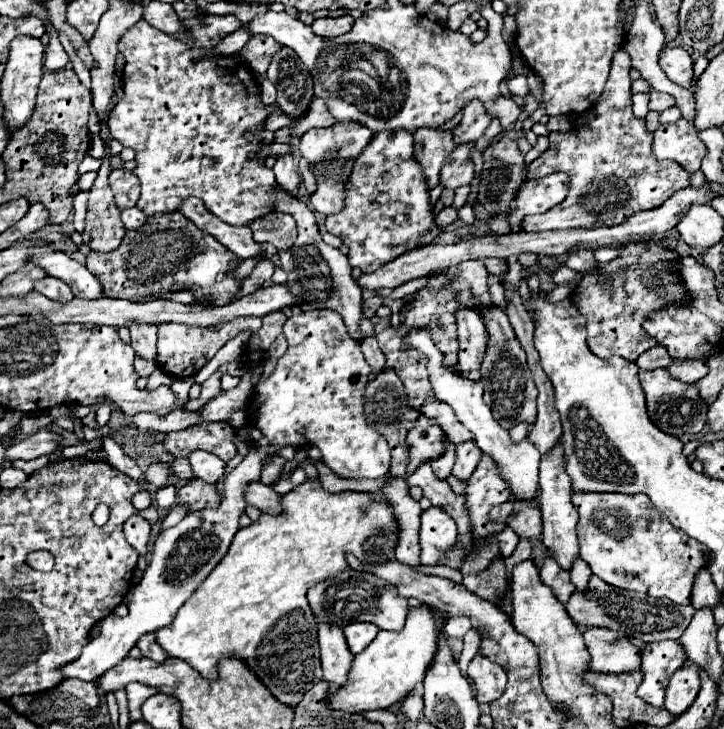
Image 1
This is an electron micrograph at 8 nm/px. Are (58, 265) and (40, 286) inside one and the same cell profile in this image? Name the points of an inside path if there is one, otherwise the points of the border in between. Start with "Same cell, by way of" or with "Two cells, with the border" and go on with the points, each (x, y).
Two cells, with the border (47, 275), (66, 282), (72, 289), (75, 297)

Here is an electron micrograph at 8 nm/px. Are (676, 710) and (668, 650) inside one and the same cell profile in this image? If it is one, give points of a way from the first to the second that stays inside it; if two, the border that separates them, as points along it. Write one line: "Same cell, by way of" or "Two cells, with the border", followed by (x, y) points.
Two cells, with the border (665, 708), (665, 693), (667, 687), (669, 686), (670, 678), (673, 677), (674, 672), (677, 672), (685, 663), (688, 662)

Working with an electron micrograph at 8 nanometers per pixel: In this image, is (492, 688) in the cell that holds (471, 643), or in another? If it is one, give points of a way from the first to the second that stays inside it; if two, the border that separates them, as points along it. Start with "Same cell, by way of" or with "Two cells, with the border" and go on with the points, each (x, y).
Two cells, with the border (469, 679), (470, 676), (468, 676), (467, 672), (468, 666), (470, 666), (470, 662), (478, 653)

